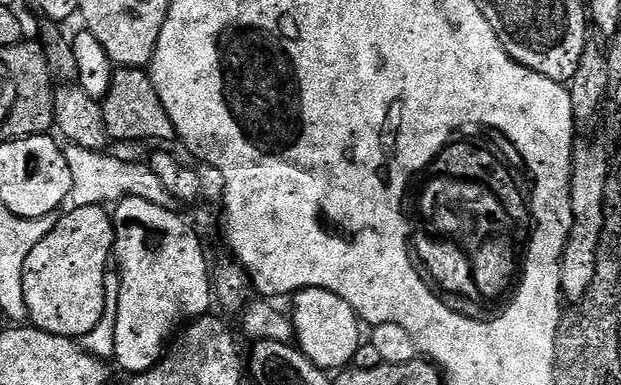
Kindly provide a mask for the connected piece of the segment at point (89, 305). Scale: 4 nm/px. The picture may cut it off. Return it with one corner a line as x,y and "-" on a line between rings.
103,206
71,208
69,212
63,212
57,218
59,221
43,232
36,247
32,247
22,268
22,294
26,316
33,328
43,329
53,337
82,339
78,337
92,332
101,323
102,312
106,309
106,264
112,261
114,231
111,218

